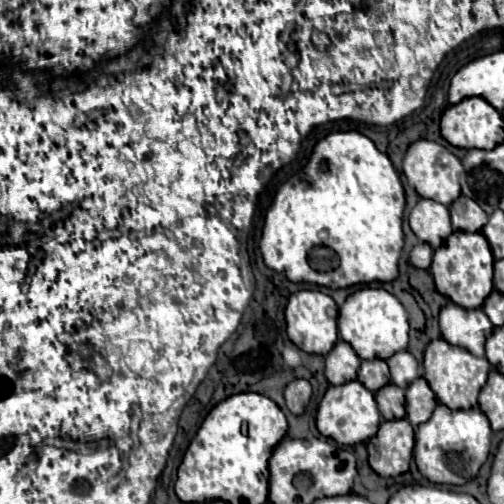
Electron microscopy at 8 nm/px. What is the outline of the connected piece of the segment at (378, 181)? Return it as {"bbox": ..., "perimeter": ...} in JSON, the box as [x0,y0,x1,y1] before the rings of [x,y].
{"bbox":[260,132,404,288],"perimeter":[[[334,132],[328,134],[324,140],[320,140],[310,156],[310,162],[304,166],[300,176],[294,176],[286,180],[280,190],[276,192],[276,200],[272,202],[266,220],[264,220],[264,230],[262,230],[262,240],[260,240],[260,252],[264,258],[264,264],[272,268],[278,274],[284,274],[290,282],[308,282],[308,284],[318,284],[326,288],[346,288],[354,284],[370,284],[370,282],[392,282],[398,276],[398,258],[404,246],[404,234],[402,234],[402,214],[404,214],[404,188],[400,184],[400,178],[386,154],[382,154],[370,138],[366,138],[360,132]]]}

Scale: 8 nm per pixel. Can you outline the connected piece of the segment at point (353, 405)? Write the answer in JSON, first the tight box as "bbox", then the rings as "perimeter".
{"bbox":[316,380,382,446],"perimeter":[[[358,380],[346,382],[342,386],[330,386],[326,390],[326,394],[318,406],[318,414],[316,414],[318,432],[328,438],[334,438],[338,444],[346,444],[346,446],[370,440],[378,432],[380,420],[382,420],[382,416],[376,406],[374,394],[370,390],[366,390]]]}

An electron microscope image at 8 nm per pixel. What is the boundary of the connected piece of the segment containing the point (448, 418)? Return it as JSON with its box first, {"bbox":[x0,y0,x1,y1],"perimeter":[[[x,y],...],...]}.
{"bbox":[414,404,490,484],"perimeter":[[[438,404],[432,418],[416,428],[416,446],[414,462],[422,476],[436,484],[466,484],[476,478],[480,466],[490,454],[490,422],[482,410],[450,410],[444,404]]]}

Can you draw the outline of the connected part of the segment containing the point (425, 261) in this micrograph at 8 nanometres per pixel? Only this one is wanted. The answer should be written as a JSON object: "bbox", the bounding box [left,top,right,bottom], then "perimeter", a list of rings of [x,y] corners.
{"bbox":[410,242,434,270],"perimeter":[[[424,242],[422,244],[416,244],[414,250],[412,250],[412,254],[410,254],[410,262],[416,268],[428,270],[430,264],[432,264],[432,254],[434,254],[434,250],[432,250],[430,244],[424,244]]]}

